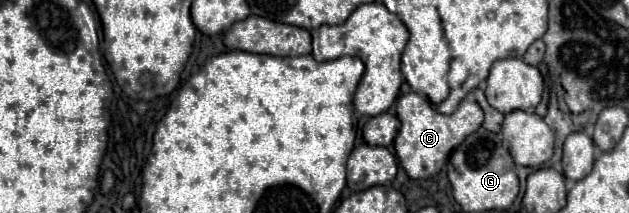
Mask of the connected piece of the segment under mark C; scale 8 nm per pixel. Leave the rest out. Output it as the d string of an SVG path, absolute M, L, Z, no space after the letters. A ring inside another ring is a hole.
M418 93L402 95L396 103L396 111L398 111L398 119L402 123L400 131L396 135L396 141L394 141L396 157L398 157L400 165L404 167L404 171L408 173L408 177L412 177L412 179L426 179L426 177L436 175L448 161L452 149L458 147L468 135L476 133L484 121L484 113L478 103L464 99L452 115L442 115L442 113L434 111L428 105L428 101L424 97L420 97Z

